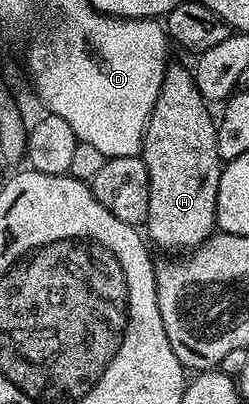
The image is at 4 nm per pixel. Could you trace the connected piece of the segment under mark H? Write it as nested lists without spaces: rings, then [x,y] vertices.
[[[171,63],[146,123],[140,153],[148,168],[148,218],[144,232],[166,254],[185,254],[215,235],[218,187],[224,163],[217,156],[217,123],[189,67]]]

